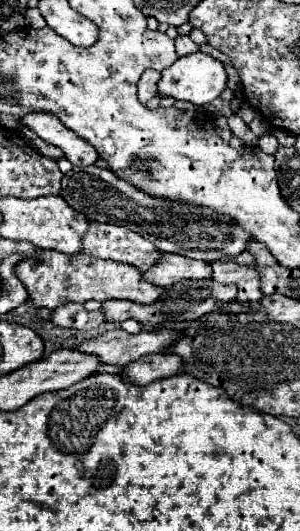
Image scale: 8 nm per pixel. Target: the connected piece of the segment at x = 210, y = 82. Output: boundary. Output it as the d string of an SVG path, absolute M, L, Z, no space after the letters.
M196 52L184 58L178 58L172 66L168 66L166 70L162 70L162 76L158 80L158 96L162 98L174 98L174 100L184 100L196 106L204 106L208 102L212 102L214 98L220 96L220 92L226 88L226 70L222 66L222 62L218 62L216 58Z

